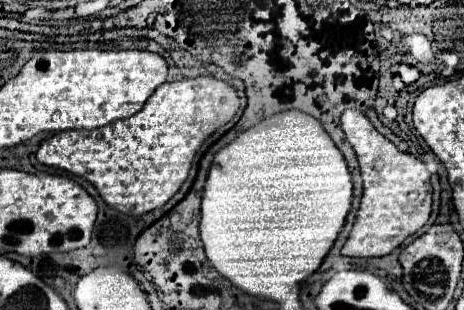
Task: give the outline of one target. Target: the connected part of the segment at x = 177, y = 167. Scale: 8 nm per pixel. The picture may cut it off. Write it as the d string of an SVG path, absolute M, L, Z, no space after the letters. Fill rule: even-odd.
M214 77L160 85L142 111L94 131L60 131L42 141L36 159L90 181L100 197L126 215L144 215L168 203L188 177L200 145L238 111L236 91Z

